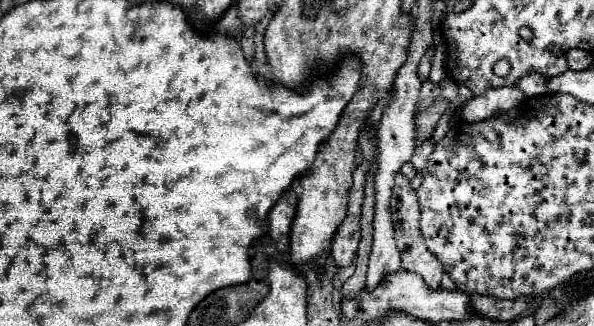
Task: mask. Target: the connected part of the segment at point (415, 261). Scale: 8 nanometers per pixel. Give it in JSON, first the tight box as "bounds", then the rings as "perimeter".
{"bounds":[390,172,444,288],"perimeter":[[[400,172],[396,174],[396,184],[392,188],[390,212],[392,212],[392,224],[394,224],[394,240],[396,240],[396,246],[398,246],[400,256],[402,256],[402,268],[420,274],[430,288],[438,288],[440,280],[442,280],[442,274],[444,274],[444,266],[436,260],[436,256],[432,256],[432,252],[428,252],[428,248],[424,244],[424,238],[420,236],[418,196],[416,196],[416,190],[412,188],[410,180]]]}

